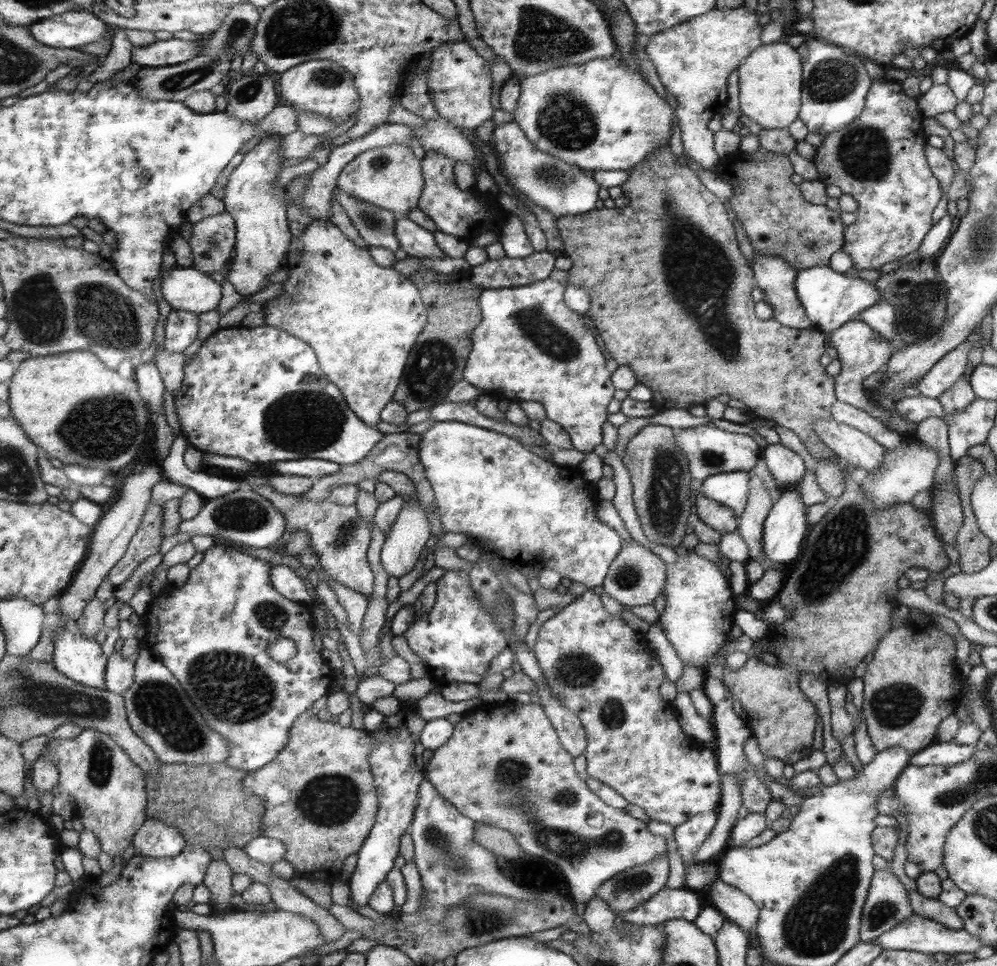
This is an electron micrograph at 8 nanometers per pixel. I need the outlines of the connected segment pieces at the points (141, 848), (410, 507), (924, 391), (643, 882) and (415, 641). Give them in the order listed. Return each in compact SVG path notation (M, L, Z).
M146 819L130 842L134 855L147 858L174 857L187 845L184 836L157 819Z
M417 500L402 503L380 548L379 562L387 576L399 578L411 570L429 538L429 523Z
M963 341L950 350L917 382L916 387L921 395L936 399L944 390L951 388L957 380L962 378L965 367L969 364L967 354L974 348L974 344Z
M663 855L645 865L637 865L614 874L609 881L602 882L594 896L599 896L607 903L613 916L618 918L621 913L635 908L635 905L664 889L667 876L669 867L667 857Z
M467 569L446 570L435 583L433 608L421 618L415 618L403 638L439 686L447 683L476 685L490 672L491 662L507 648L506 634L494 624L493 614L476 597Z

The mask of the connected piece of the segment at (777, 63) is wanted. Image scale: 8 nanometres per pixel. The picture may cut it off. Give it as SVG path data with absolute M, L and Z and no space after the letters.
M788 44L759 45L737 67L738 104L743 116L763 130L787 129L800 109L801 61L798 51Z

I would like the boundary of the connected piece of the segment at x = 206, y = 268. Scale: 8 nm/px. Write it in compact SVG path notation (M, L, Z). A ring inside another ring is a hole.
M228 212L208 216L192 226L188 246L193 254L189 268L202 274L222 271L234 248L235 227Z

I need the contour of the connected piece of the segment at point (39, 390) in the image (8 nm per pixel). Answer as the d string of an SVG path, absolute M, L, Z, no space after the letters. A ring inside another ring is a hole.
M90 350L71 351L70 353L59 353L51 356L35 357L30 356L21 363L21 368L13 375L10 380L10 400L12 409L12 417L19 421L19 424L26 431L27 436L42 450L46 456L57 458L64 465L80 464L85 468L103 468L115 472L123 470L125 464L129 464L137 452L137 448L141 446L143 438L145 438L145 430L147 430L147 408L141 400L141 396L137 396L137 386L133 378L126 379L115 372L109 370L101 360L99 355Z

